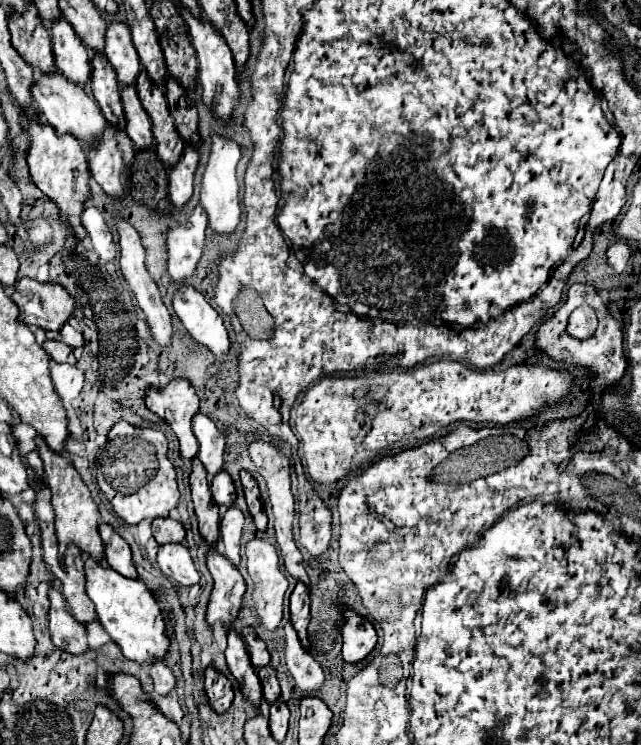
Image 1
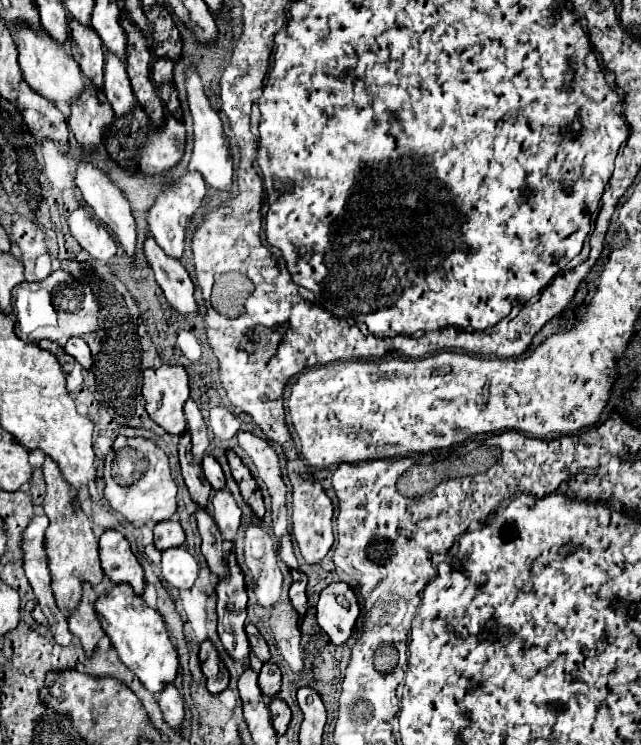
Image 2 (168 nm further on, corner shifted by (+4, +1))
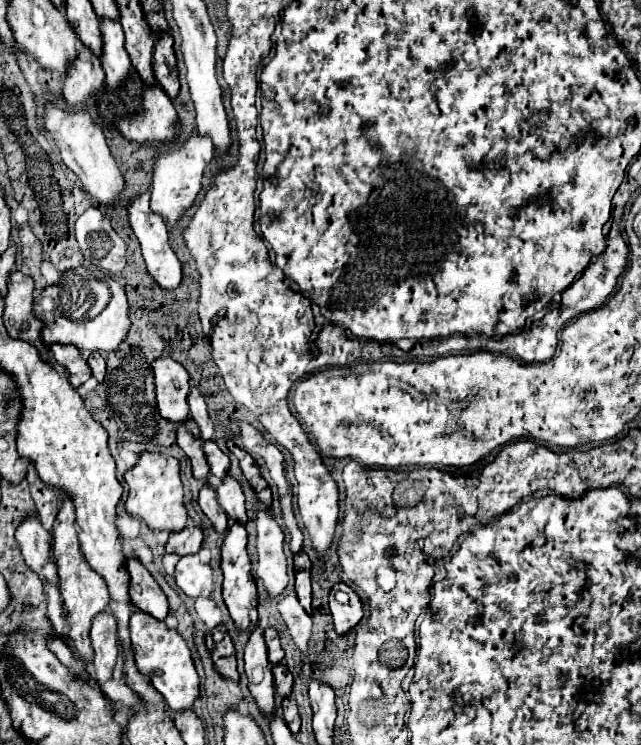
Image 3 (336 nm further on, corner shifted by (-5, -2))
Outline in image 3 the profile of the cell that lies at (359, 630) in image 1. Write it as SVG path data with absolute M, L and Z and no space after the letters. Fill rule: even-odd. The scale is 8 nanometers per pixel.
M336 583L332 587L332 591L330 591L330 611L332 611L332 617L334 617L334 629L336 629L336 633L344 635L352 627L356 627L356 623L362 619L362 601L360 601L360 597L348 585ZM338 591L348 593L348 601L346 603L340 603L336 599Z

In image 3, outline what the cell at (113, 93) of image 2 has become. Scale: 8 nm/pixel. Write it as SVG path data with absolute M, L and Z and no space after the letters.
M102 17L100 19L100 31L102 31L102 53L100 63L106 73L106 83L110 87L118 87L124 83L124 77L128 77L132 63L124 49L124 31L120 21L112 21Z

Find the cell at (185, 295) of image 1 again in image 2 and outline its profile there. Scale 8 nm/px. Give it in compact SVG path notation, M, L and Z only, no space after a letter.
M149 236L145 240L145 258L149 266L155 272L155 280L161 286L167 302L175 312L181 316L191 316L199 312L199 306L195 302L195 284L189 278L187 270L181 266L179 260L169 258Z

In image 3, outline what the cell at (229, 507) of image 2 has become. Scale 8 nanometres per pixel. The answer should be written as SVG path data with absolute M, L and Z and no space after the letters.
M226 475L222 479L222 483L216 487L216 493L218 493L218 503L222 505L222 509L226 511L226 515L230 519L236 519L238 523L246 525L246 507L244 507L244 493L242 493L242 487L240 483Z

